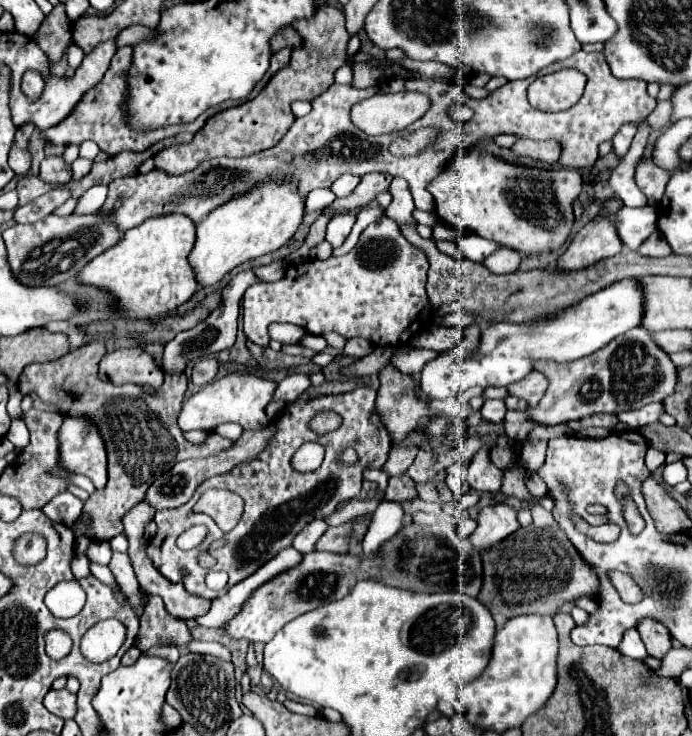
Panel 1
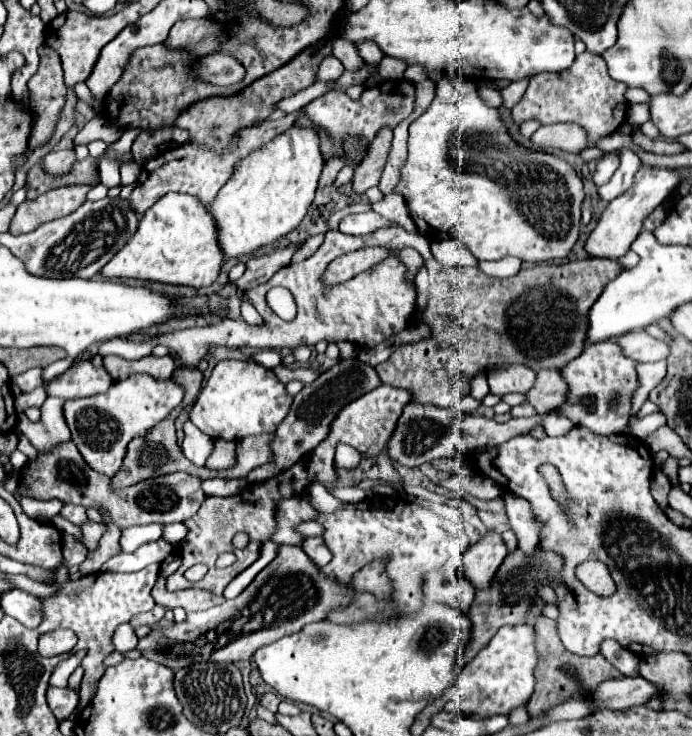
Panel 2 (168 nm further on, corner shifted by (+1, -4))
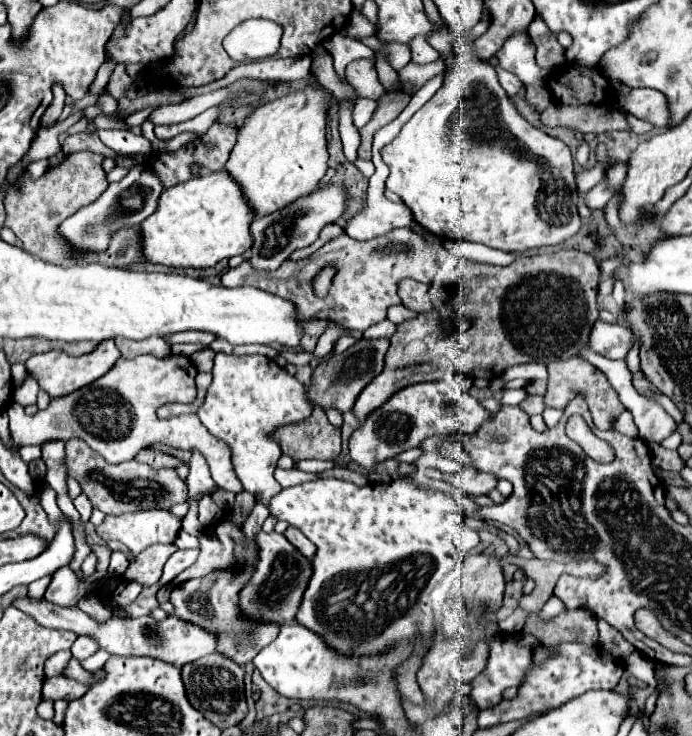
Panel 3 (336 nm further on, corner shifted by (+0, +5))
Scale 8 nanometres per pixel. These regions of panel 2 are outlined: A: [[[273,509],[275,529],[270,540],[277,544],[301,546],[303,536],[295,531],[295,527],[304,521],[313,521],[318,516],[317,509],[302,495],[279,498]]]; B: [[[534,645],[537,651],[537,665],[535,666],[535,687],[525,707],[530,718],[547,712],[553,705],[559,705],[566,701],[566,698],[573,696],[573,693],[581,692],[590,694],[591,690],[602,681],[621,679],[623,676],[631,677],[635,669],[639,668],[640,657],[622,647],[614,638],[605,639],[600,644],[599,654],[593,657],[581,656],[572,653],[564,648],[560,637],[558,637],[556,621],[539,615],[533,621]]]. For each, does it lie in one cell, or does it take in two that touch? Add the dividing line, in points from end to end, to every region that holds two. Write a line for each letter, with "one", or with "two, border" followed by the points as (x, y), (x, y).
A: one
B: two, border (599, 654), (611, 664), (623, 675)

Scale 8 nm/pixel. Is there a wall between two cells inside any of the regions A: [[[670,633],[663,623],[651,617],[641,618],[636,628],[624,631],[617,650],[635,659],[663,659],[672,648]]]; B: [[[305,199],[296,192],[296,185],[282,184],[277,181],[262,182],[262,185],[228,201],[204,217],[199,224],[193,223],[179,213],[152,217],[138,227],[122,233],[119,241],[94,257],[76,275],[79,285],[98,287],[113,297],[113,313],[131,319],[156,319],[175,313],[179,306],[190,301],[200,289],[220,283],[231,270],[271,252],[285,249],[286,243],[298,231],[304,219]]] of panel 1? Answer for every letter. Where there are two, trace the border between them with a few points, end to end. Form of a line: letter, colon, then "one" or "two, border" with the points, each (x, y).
A: two, border (636, 628), (645, 650), (650, 656)
B: two, border (196, 224), (194, 243), (187, 255), (187, 259), (199, 288)

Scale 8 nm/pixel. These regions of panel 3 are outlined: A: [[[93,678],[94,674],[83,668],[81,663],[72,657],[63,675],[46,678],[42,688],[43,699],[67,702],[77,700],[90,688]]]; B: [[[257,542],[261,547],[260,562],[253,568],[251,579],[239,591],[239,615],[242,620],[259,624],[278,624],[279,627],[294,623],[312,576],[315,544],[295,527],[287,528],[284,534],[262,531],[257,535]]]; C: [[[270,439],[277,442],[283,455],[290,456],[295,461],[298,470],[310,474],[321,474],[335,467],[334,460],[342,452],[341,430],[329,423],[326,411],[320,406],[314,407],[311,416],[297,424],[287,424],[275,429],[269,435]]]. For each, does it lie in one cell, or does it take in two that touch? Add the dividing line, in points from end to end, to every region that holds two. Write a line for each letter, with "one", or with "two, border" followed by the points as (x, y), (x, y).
A: two, border (63, 675), (65, 674), (89, 684)
B: two, border (283, 535), (304, 555), (311, 559)
C: two, border (333, 461), (311, 457), (295, 462)

